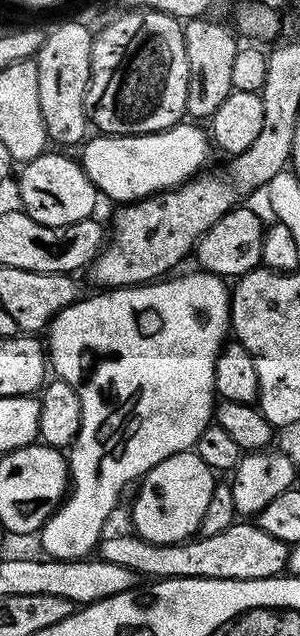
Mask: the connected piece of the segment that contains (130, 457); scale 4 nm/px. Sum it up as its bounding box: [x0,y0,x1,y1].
[38,270,232,560]

